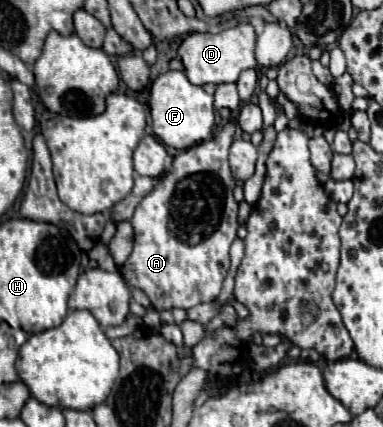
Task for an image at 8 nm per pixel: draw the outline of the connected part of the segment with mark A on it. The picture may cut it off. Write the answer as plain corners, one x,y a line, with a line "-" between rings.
228,122
210,142
196,144
178,154
172,160
170,174
138,204
132,216
134,250
120,266
120,274
128,284
144,290
158,312
170,308
188,310
202,302
214,302
220,294
222,282
230,268
228,250
236,240
238,230
238,202
232,196
236,180
228,166
228,148
232,144
232,136
234,124

